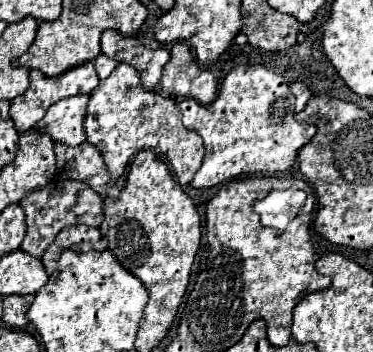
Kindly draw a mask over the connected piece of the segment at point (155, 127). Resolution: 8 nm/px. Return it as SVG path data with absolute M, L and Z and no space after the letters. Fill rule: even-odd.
M119 63L113 73L103 79L91 93L85 117L85 133L87 141L101 151L113 179L123 175L127 163L135 157L137 151L155 149L167 157L177 175L177 181L181 185L189 185L205 157L201 135L183 127L175 101L171 97L163 97L161 93L145 91L137 71L127 63Z

